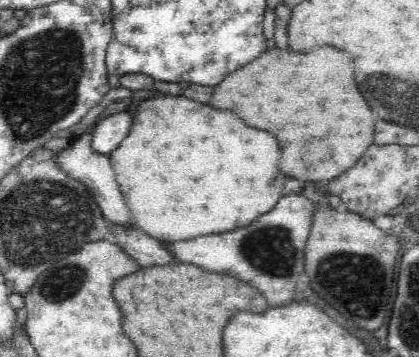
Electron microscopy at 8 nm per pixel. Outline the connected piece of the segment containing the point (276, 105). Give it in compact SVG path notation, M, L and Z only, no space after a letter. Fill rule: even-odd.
M330 46L314 48L308 54L290 54L276 47L226 76L213 90L210 106L230 108L252 128L262 128L278 138L282 152L278 168L298 180L318 182L340 176L358 162L374 138L372 112L356 90L352 58Z

